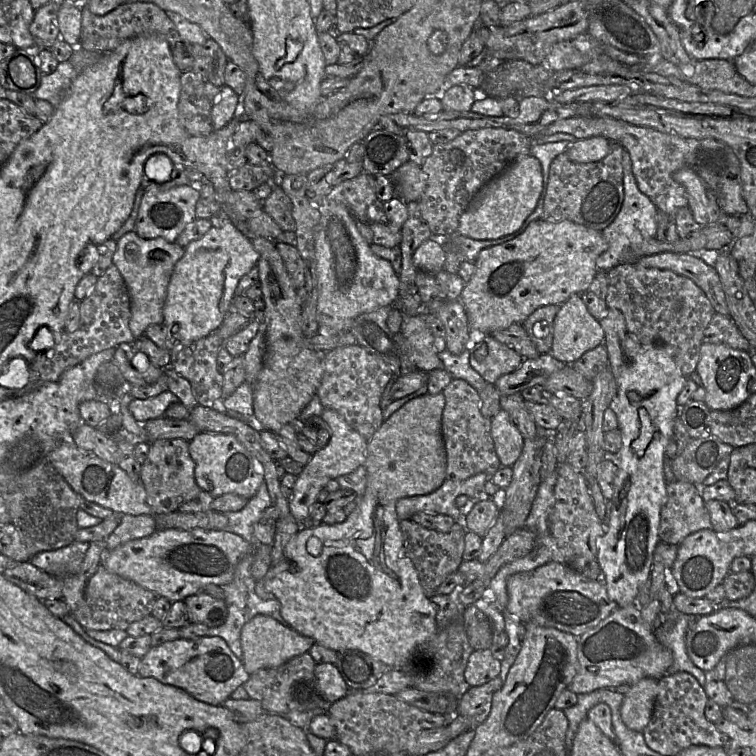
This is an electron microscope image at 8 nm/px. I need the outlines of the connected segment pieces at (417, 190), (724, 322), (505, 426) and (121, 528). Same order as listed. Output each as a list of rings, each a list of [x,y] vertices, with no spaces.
[[[408,161],[390,176],[394,186],[395,195],[406,204],[419,201],[427,184],[426,174],[421,167]]]
[[[715,313],[704,331],[703,343],[721,343],[731,348],[749,351],[749,341],[741,334],[732,318]]]
[[[500,410],[492,418],[491,436],[501,466],[512,467],[521,455],[525,439],[506,411]]]
[[[123,515],[119,518],[119,525],[106,539],[106,553],[130,541],[146,538],[156,531],[153,516]]]

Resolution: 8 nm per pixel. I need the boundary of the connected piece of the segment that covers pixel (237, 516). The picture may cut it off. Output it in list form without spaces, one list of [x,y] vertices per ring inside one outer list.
[[[263,481],[256,495],[248,501],[242,510],[223,513],[228,519],[226,531],[241,536],[252,546],[260,545],[260,542],[254,537],[253,527],[261,521],[264,511],[270,506],[271,498],[267,485]]]

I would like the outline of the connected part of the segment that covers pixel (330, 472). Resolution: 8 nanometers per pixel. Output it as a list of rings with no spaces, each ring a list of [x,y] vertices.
[[[324,408],[321,417],[328,426],[329,442],[324,448],[317,450],[303,467],[302,473],[296,478],[293,496],[289,500],[291,514],[299,523],[303,523],[308,517],[310,508],[318,502],[319,492],[330,480],[354,472],[366,461],[367,439],[351,428],[345,419],[332,409]]]

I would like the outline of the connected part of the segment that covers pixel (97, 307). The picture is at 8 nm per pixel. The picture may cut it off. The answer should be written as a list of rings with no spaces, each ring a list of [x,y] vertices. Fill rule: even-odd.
[[[112,264],[103,275],[97,278],[96,284],[89,295],[80,301],[80,322],[78,328],[73,332],[65,332],[64,330],[61,333],[54,333],[56,338],[54,339],[53,346],[49,345],[50,340],[48,340],[44,347],[44,350],[48,349],[47,354],[43,357],[36,357],[31,362],[30,368],[27,365],[29,371],[32,368],[32,371],[29,373],[29,381],[25,387],[18,389],[18,392],[15,392],[15,395],[11,398],[30,393],[46,382],[58,381],[64,371],[80,364],[98,352],[109,348],[116,348],[121,343],[133,343],[135,337],[129,328],[130,316],[130,296],[127,286],[119,270]]]

